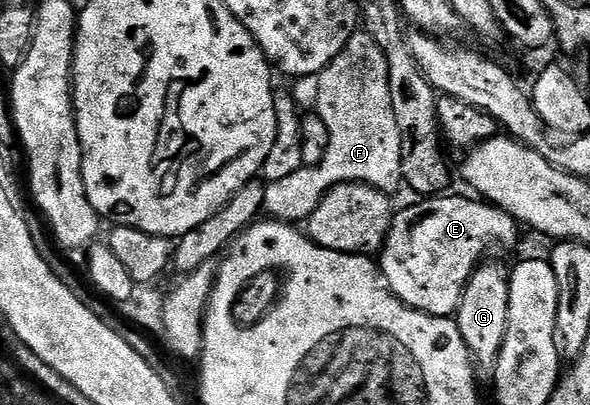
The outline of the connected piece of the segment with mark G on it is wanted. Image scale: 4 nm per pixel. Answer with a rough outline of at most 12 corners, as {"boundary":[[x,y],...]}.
{"boundary":[[482,261],[455,321],[478,367],[510,333],[510,267]]}

